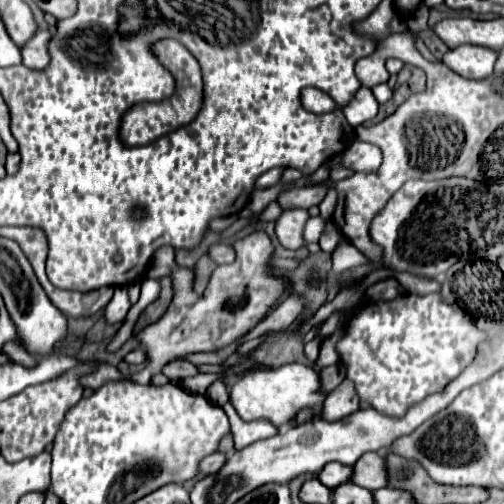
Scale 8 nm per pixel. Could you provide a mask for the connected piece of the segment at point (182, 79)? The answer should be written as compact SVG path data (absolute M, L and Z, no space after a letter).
M176 39L156 41L154 55L174 75L176 91L172 97L168 97L164 101L138 103L130 111L126 111L126 115L120 121L120 139L128 147L136 147L136 145L142 147L142 145L178 129L178 127L182 127L182 125L188 125L198 115L198 111L202 107L202 73L200 73L200 65L194 59L194 55Z

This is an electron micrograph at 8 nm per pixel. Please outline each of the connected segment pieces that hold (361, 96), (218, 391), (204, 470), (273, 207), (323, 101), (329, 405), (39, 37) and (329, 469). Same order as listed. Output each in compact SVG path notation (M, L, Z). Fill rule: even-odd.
M360 87L356 97L344 107L344 115L352 127L362 125L364 121L376 117L378 113L378 101L372 97L372 91L368 87Z
M214 381L208 391L206 391L206 397L216 403L216 405L224 405L228 401L228 395L226 395L226 387L222 387L222 381Z
M212 453L212 455L208 455L206 459L202 459L202 463L200 463L200 467L198 467L198 473L200 473L200 475L216 473L216 471L224 465L224 461L226 461L226 455L222 455L222 453Z
M272 201L262 213L258 213L258 219L260 219L260 221L276 221L276 219L280 217L280 213L282 213L280 205L278 205L276 201Z
M312 87L302 91L302 105L308 111L314 111L316 114L330 112L336 108L334 101L328 94L322 93L318 89L312 89Z
M344 379L334 391L330 391L330 395L324 403L322 419L336 421L336 419L356 413L358 409L360 409L360 397L354 389L354 383L350 379Z
M36 31L34 37L20 47L22 63L30 69L44 69L50 63L46 49L48 41L50 41L50 31Z
M328 463L320 473L318 473L318 481L322 485L326 485L328 489L338 487L342 481L350 481L350 467L342 465L342 463Z

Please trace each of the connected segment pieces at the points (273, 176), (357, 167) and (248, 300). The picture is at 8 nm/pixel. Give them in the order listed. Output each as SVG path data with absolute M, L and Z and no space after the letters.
M270 169L270 171L266 171L262 177L258 177L256 189L268 189L268 187L276 185L280 181L280 175L282 175L282 169Z
M354 141L342 157L342 167L354 171L354 173L374 173L382 165L382 153L372 143Z
M264 231L238 239L232 243L232 247L236 251L238 275L230 277L230 287L206 287L204 295L200 297L196 297L192 289L174 291L166 315L158 323L148 325L142 333L138 333L142 349L148 353L148 365L144 367L144 371L138 371L136 375L130 375L126 379L134 383L138 381L140 385L150 385L152 377L158 375L166 363L190 353L216 351L220 347L230 345L232 341L248 333L260 319L268 315L268 311L282 297L288 295L286 281L274 277L268 271L268 263L274 249L270 237Z

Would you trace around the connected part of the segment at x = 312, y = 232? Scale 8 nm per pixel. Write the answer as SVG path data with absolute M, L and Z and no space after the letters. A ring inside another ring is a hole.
M312 217L312 219L308 219L306 221L306 225L304 225L304 241L306 243L312 243L312 241L318 241L320 239L320 235L322 235L322 231L324 231L324 225L326 225L326 221L322 219L322 217Z

